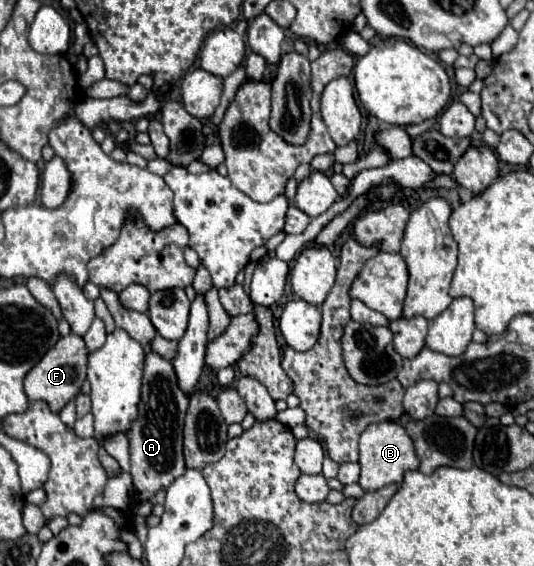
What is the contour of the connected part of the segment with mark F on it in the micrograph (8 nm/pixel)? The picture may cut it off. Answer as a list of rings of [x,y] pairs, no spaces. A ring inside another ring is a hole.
[[[70,333],[66,337],[60,337],[58,343],[40,359],[38,365],[32,367],[32,371],[24,379],[24,391],[30,401],[46,401],[54,413],[58,413],[74,395],[80,391],[82,383],[86,381],[86,343],[82,337]]]

